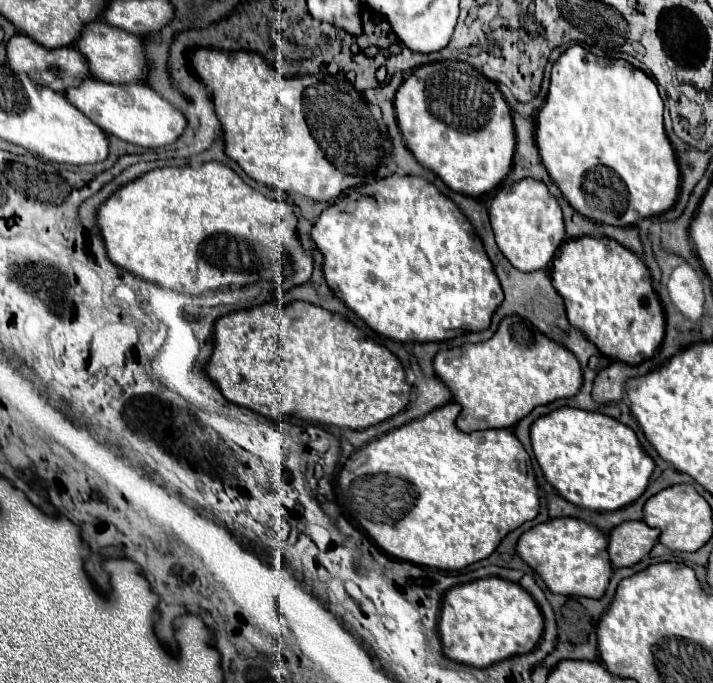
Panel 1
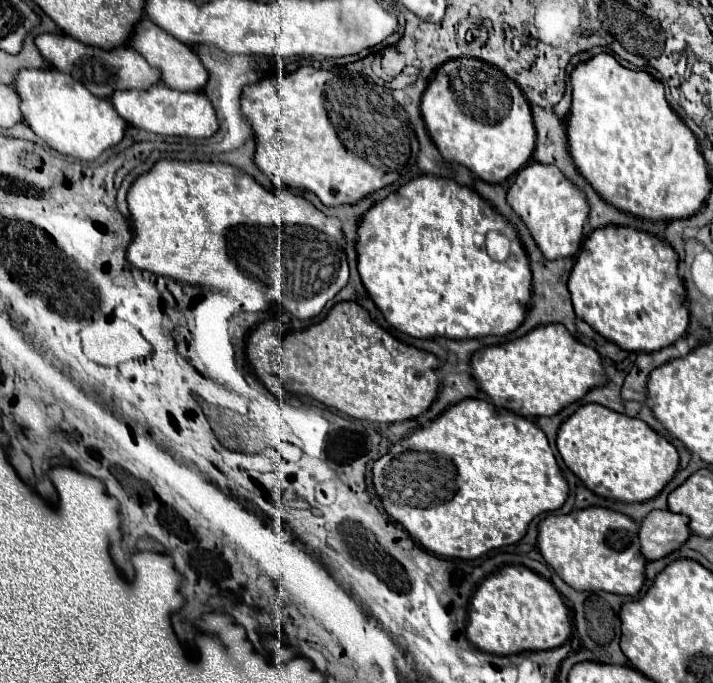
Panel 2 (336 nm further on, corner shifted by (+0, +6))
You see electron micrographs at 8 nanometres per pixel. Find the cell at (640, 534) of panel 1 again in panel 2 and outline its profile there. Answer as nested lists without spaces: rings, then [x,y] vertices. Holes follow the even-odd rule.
[[[653,510],[641,522],[639,542],[647,560],[659,560],[679,550],[691,536],[689,518],[671,510]]]

